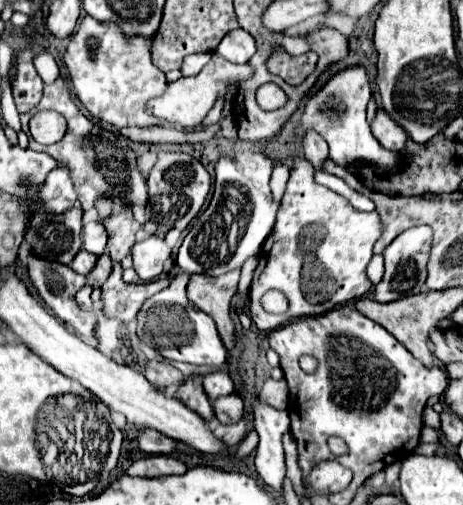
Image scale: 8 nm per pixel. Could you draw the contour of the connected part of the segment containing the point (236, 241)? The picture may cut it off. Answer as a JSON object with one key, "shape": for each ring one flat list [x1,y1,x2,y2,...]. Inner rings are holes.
{"shape":[[233,152,221,154,215,164,215,194,209,208,197,218,185,236,177,264,187,274,223,276,231,270,241,270,243,264,255,256,265,238,271,234,279,204,271,198,273,158,265,152]]}

